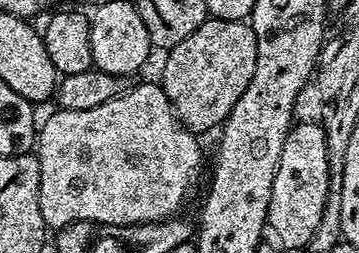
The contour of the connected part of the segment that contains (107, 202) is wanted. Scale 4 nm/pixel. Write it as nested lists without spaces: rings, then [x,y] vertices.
[[[158,83],[155,84],[139,84],[136,86],[128,87],[127,91],[123,92],[117,98],[109,98],[109,102],[101,102],[101,106],[93,106],[89,110],[65,110],[64,108],[59,108],[55,110],[55,113],[48,118],[47,121],[40,123],[37,128],[37,155],[39,157],[39,165],[41,166],[41,186],[39,187],[39,201],[41,202],[41,218],[45,218],[48,229],[58,230],[66,226],[69,222],[81,222],[82,220],[88,220],[93,222],[96,226],[122,226],[125,224],[158,224],[164,220],[172,219],[176,215],[175,212],[183,204],[183,199],[191,192],[191,187],[199,180],[199,171],[203,168],[203,152],[199,149],[199,144],[197,141],[196,133],[190,132],[190,130],[184,126],[179,120],[179,116],[175,112],[175,108],[169,102],[169,98],[165,94],[165,90]]]

